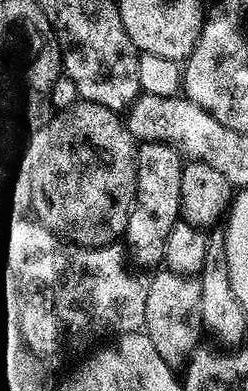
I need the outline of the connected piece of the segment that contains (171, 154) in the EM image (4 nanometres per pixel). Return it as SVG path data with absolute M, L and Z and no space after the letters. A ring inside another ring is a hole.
M147 141L138 150L138 200L130 215L128 238L142 265L163 264L167 241L182 211L182 166L184 157L175 146L164 142Z

